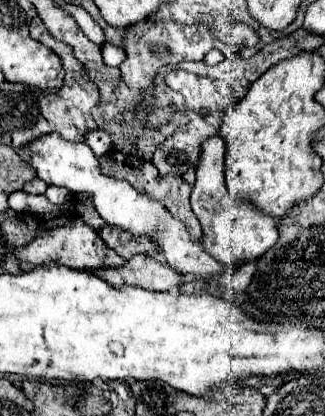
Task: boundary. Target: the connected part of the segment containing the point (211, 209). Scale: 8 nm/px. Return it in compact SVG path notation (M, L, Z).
M221 134L209 136L201 148L197 180L191 192L191 208L203 230L203 250L225 266L237 266L263 256L279 238L273 218L263 216L251 204L235 200L225 186L225 140Z

